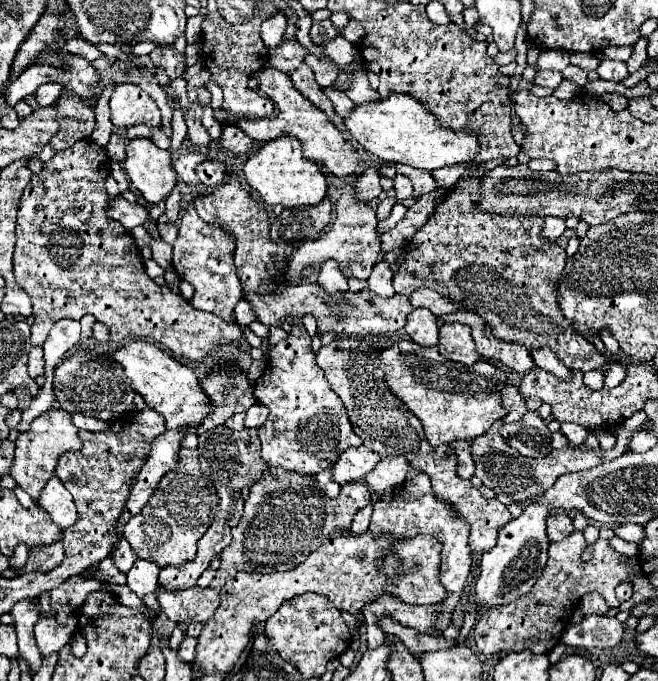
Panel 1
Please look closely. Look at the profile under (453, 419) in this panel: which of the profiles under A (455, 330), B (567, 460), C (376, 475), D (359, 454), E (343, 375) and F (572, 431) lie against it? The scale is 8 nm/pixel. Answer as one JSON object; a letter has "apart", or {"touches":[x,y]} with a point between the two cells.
{"A":{"touches":[455,361]},"B":{"touches":[486,430]},"C":"apart","D":"apart","E":{"touches":[403,402]},"F":"apart"}

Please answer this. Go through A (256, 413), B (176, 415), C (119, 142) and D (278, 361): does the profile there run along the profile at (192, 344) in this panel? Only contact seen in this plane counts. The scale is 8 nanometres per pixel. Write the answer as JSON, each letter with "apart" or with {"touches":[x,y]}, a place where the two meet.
{"A":"apart","B":{"touches":[154,344]},"C":{"touches":[107,154]},"D":"apart"}

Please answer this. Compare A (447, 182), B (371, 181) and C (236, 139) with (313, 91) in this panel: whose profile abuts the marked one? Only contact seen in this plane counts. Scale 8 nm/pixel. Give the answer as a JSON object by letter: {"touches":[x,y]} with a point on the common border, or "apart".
{"A":"apart","B":"apart","C":"apart"}

